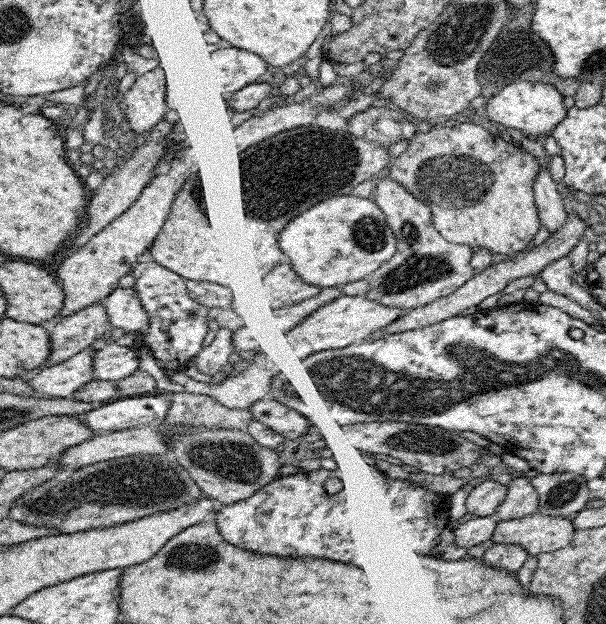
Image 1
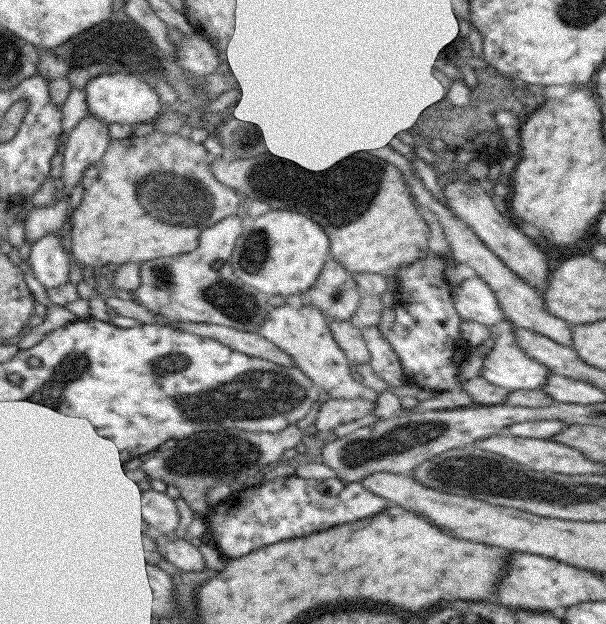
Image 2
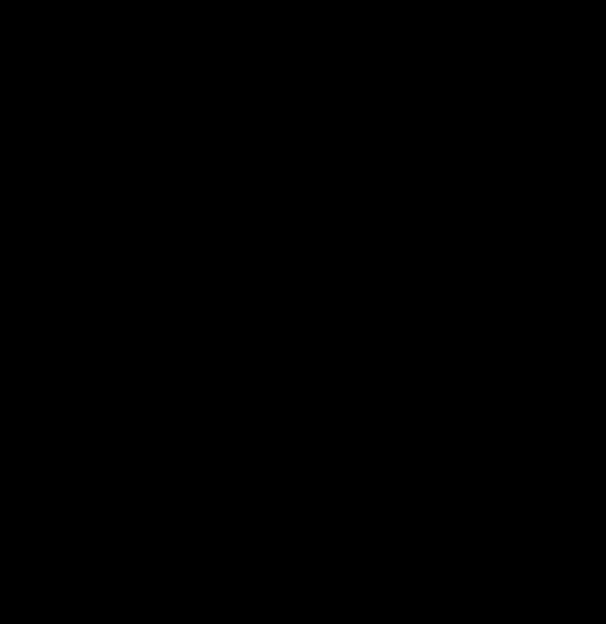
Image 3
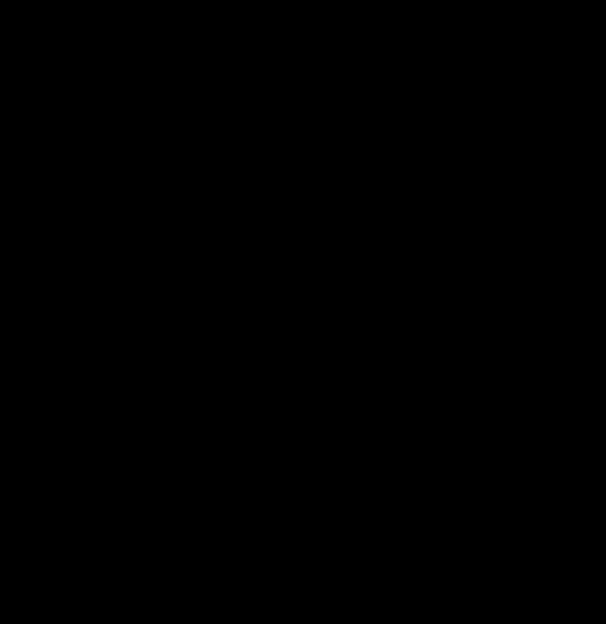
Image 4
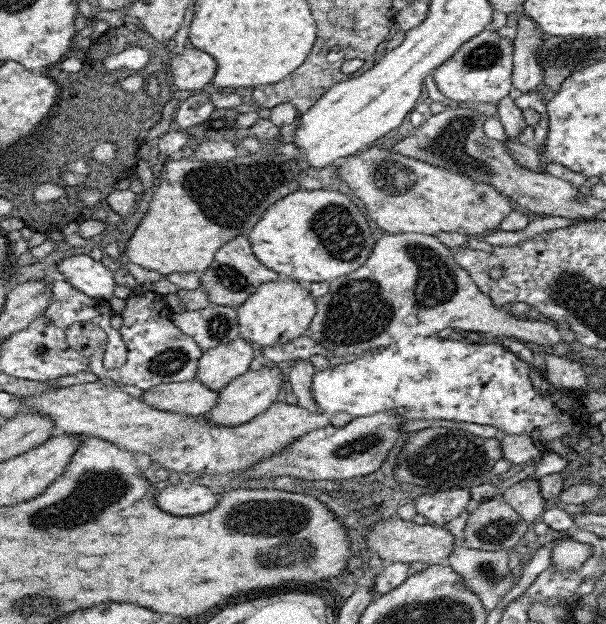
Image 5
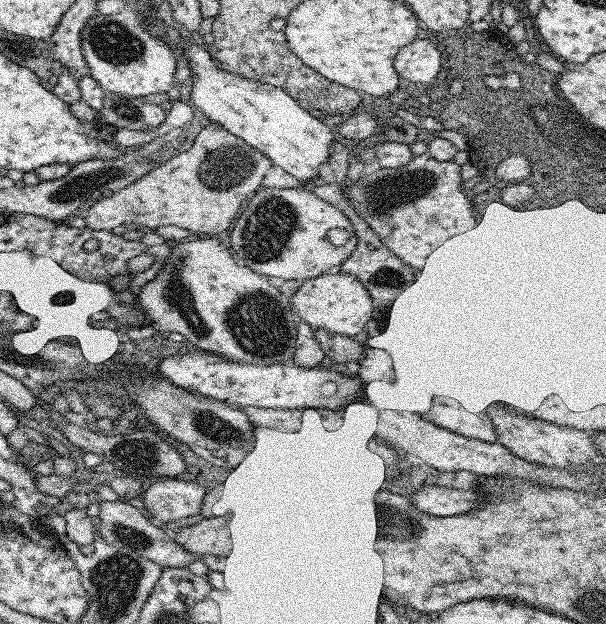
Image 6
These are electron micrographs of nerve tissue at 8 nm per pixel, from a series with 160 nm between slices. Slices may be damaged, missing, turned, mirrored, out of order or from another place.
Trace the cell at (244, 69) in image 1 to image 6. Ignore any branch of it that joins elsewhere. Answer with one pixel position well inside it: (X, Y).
(420, 63)

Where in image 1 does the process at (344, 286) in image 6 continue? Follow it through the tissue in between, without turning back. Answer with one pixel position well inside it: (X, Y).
(347, 321)

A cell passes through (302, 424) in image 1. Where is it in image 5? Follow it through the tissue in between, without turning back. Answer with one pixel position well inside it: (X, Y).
(188, 397)

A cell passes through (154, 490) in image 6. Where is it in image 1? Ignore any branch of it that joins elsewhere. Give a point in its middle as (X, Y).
(484, 500)

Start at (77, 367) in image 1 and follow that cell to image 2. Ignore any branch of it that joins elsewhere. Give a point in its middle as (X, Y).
(565, 390)

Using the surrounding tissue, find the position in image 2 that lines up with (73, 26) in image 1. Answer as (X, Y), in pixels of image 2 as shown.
(511, 20)

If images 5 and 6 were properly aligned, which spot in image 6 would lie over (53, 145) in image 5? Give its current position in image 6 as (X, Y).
(552, 145)

